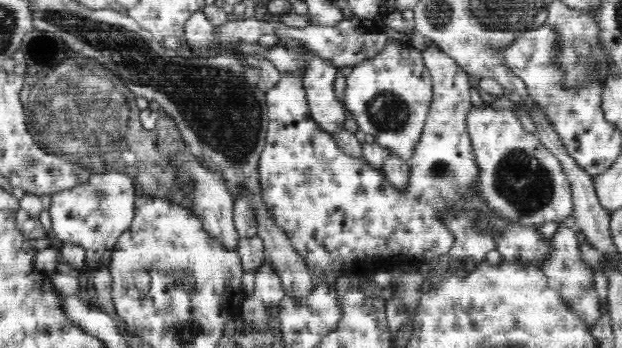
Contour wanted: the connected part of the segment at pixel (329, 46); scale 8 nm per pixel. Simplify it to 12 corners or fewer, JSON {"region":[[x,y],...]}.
{"region":[[377,20],[288,27],[280,40],[302,41],[338,68],[358,65],[390,40]]}

